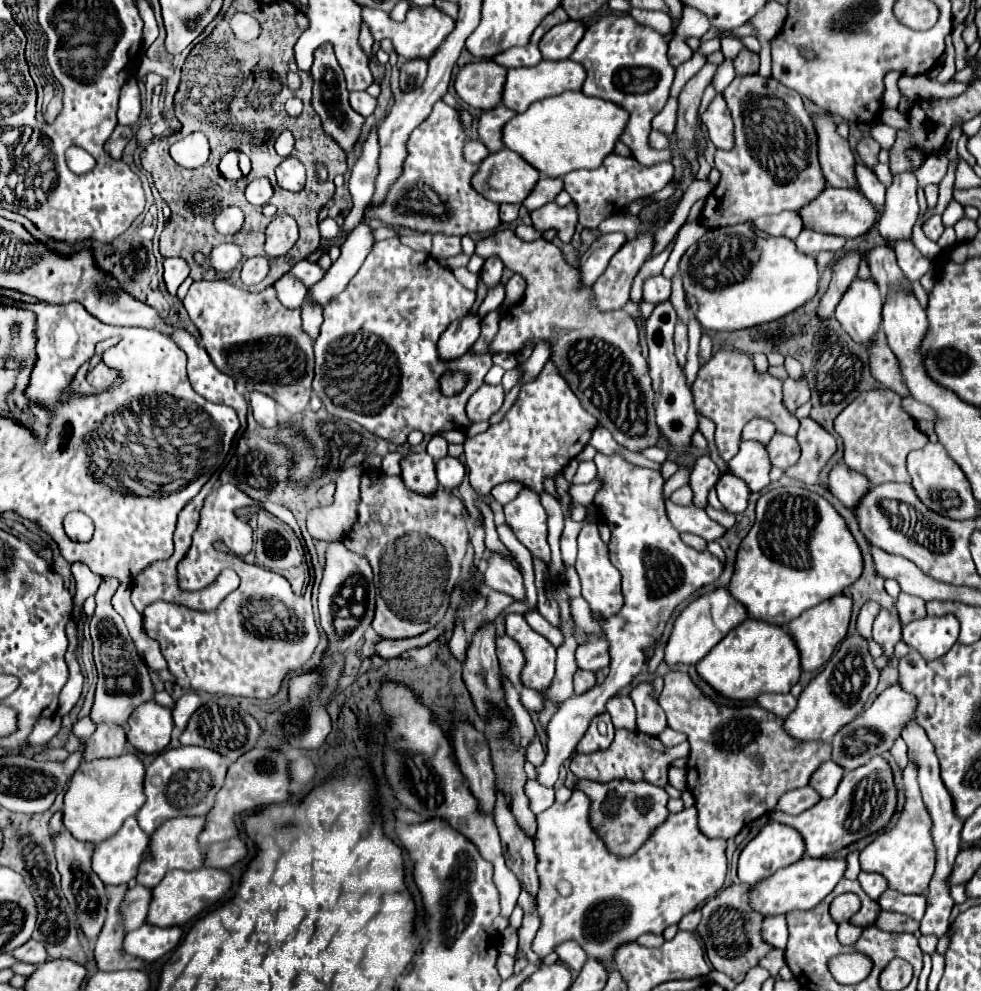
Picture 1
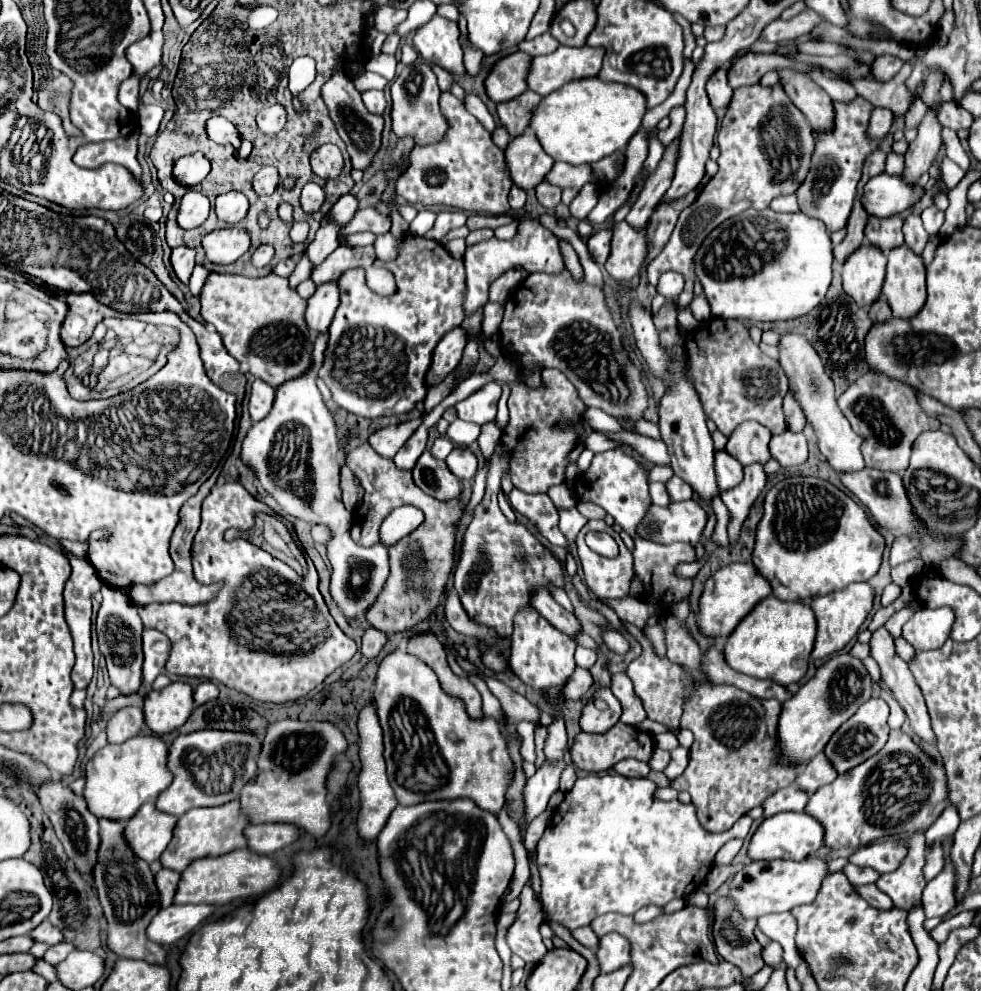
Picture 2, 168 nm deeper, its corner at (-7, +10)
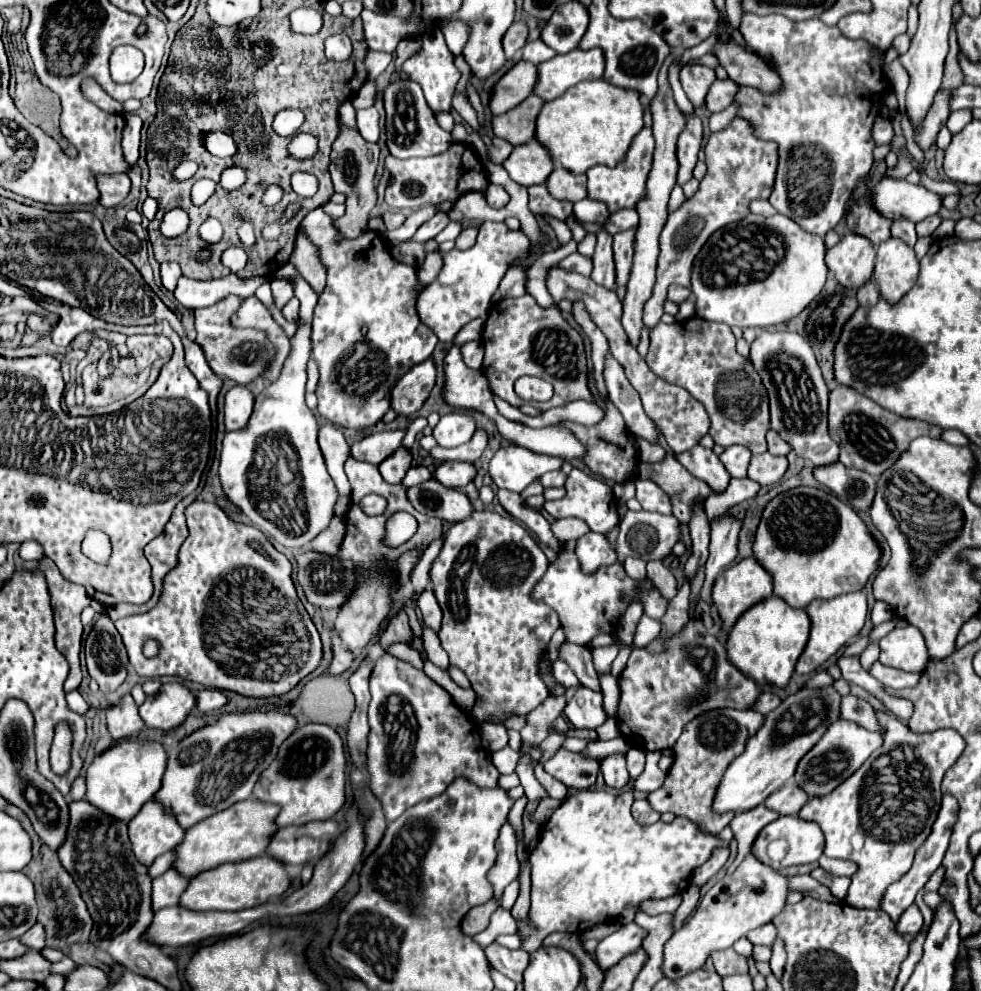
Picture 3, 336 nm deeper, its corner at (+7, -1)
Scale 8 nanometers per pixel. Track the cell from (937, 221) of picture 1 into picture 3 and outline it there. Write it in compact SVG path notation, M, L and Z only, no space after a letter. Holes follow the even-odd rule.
M937 215L925 217L923 221L919 221L919 223L917 223L917 235L919 235L919 237L933 235L933 231L939 227L939 223L941 223L941 217L937 217Z

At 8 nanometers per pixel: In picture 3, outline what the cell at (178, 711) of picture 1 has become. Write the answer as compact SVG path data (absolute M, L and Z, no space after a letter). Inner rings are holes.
M203 689L195 693L197 701L195 701L195 709L201 713L211 713L221 709L227 703L227 693L217 691L217 689Z

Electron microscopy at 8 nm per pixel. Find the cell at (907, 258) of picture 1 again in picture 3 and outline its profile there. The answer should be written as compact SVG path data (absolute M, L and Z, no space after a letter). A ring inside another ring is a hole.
M903 219L893 221L893 225L891 225L891 237L897 237L897 239L901 239L905 245L913 247L915 241L917 241L915 223L911 223L911 221L903 221Z

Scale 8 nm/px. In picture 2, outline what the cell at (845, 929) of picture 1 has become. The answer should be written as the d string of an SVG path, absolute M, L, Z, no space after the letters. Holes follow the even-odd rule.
M875 884L855 886L855 892L859 892L859 896L863 896L873 908L893 908L891 898L887 898L887 894L883 894Z

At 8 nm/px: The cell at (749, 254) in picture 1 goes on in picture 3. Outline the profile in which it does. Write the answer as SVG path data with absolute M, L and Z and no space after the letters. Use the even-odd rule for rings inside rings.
M751 213L739 223L729 223L717 229L695 257L691 291L695 295L697 317L715 323L727 323L731 327L735 325L741 329L769 329L779 323L785 323L797 317L821 293L827 279L827 265L823 257L823 239L801 231L801 227L797 227L797 223L793 223L793 219L785 215L763 217Z

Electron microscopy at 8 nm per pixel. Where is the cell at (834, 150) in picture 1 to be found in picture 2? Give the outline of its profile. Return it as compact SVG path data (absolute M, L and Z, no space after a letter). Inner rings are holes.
M781 68L779 82L783 82L783 90L791 98L791 102L807 116L807 122L813 130L831 128L833 126L833 102L823 88L819 88L807 74Z

